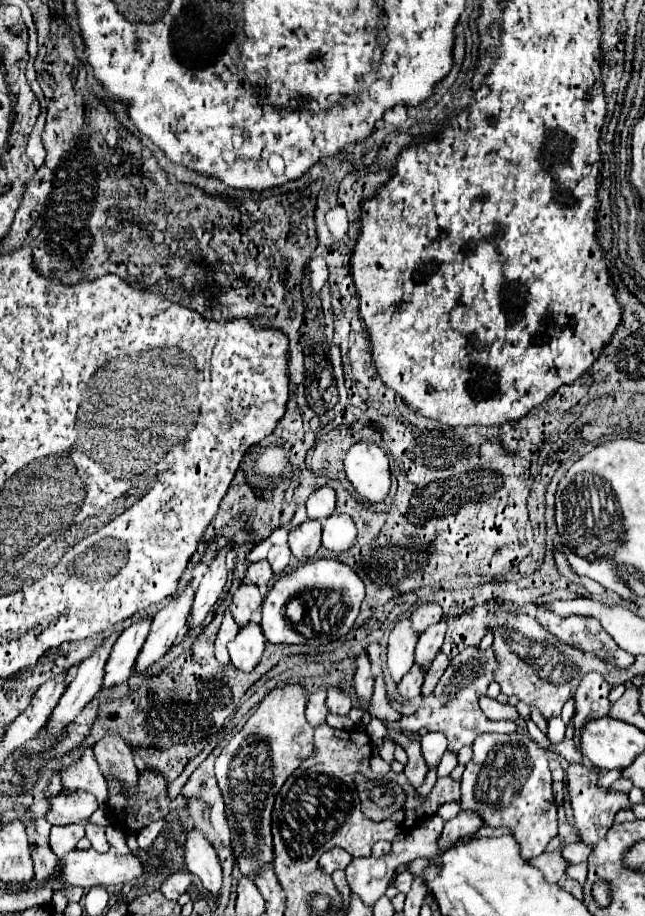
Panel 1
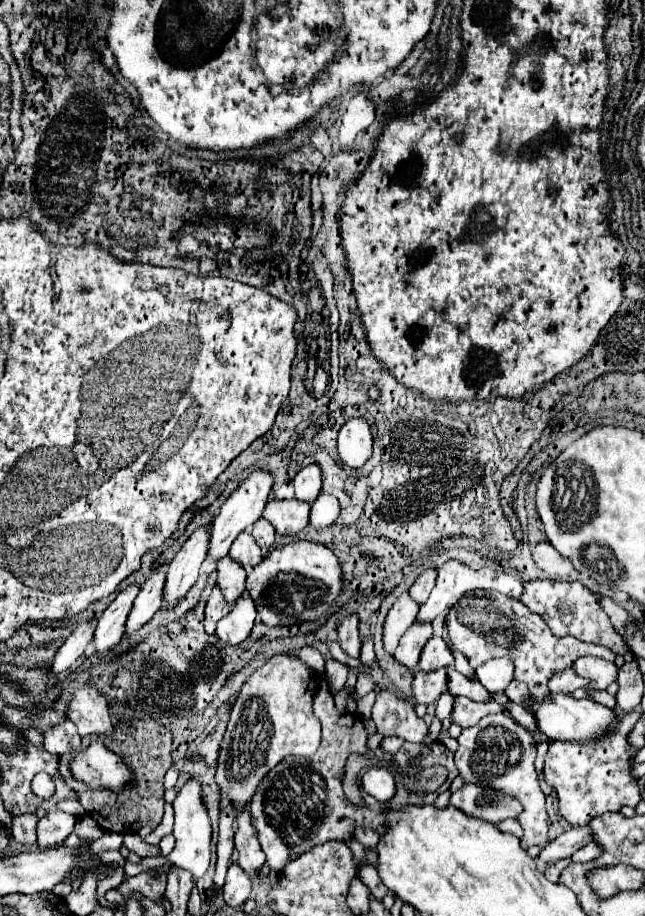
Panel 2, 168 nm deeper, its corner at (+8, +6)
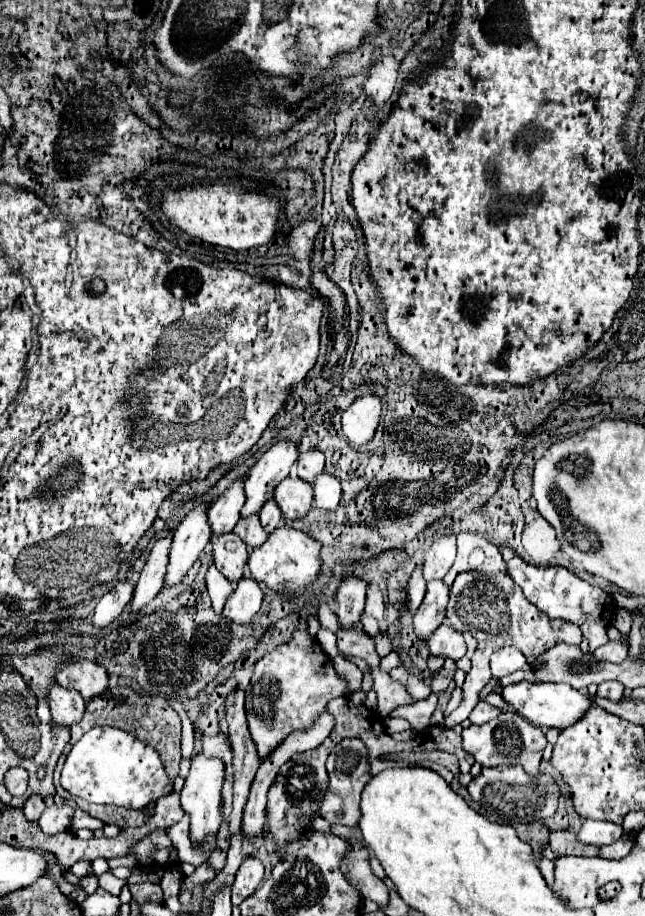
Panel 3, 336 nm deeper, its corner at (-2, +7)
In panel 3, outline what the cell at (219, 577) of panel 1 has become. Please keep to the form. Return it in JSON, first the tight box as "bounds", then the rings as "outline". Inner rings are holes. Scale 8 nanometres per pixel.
{"bounds":[240,442,298,518],"outline":[[[280,442],[270,446],[264,456],[250,468],[246,482],[244,482],[244,492],[246,492],[246,502],[242,506],[240,516],[246,518],[250,514],[258,514],[262,506],[274,496],[276,486],[288,476],[290,466],[298,458],[298,448],[290,442]]]}

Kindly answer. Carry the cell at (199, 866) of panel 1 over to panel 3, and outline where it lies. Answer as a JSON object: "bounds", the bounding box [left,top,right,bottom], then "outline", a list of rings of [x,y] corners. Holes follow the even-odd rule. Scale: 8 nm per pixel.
{"bounds":[180,754,224,852],"outline":[[[196,754],[192,758],[190,774],[184,782],[184,788],[180,792],[182,808],[186,814],[190,814],[190,840],[196,848],[204,848],[214,852],[216,850],[216,834],[222,824],[222,812],[220,812],[220,790],[224,782],[224,764],[216,758],[206,758],[204,754]]]}

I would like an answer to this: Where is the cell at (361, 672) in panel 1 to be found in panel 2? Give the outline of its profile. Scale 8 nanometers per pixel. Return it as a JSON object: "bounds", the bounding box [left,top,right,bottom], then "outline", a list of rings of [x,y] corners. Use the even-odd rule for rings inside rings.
{"bounds":[338,615,360,659],"outline":[[[348,615],[344,617],[338,627],[338,643],[342,647],[344,653],[348,653],[350,657],[358,659],[360,657],[360,635],[358,635],[358,617],[356,615]]]}

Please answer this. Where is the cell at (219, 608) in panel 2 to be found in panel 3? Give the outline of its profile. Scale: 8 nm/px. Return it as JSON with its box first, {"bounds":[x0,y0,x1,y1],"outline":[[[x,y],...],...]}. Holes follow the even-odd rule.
{"bounds":[206,566,234,614],"outline":[[[210,566],[208,574],[206,574],[206,586],[208,586],[208,594],[210,594],[210,598],[212,598],[214,612],[222,614],[224,604],[226,604],[226,600],[230,598],[230,592],[234,592],[234,590],[232,590],[232,584],[216,570],[216,566]]]}

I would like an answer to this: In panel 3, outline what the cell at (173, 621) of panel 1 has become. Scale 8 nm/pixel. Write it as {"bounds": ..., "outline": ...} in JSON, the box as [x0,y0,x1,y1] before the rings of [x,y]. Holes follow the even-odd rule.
{"bounds":[208,480,246,536],"outline":[[[238,480],[210,506],[208,522],[212,528],[212,536],[232,532],[232,528],[240,520],[238,512],[242,508],[244,500],[246,500],[246,496],[242,496],[242,480]]]}

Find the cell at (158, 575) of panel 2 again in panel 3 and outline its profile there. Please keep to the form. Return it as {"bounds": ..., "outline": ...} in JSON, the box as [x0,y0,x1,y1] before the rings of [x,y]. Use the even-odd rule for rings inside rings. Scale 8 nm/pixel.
{"bounds":[164,506,210,588],"outline":[[[206,506],[194,508],[176,528],[164,576],[166,588],[182,582],[184,574],[192,568],[192,564],[198,560],[198,556],[210,542],[210,524],[206,520],[206,510]]]}

